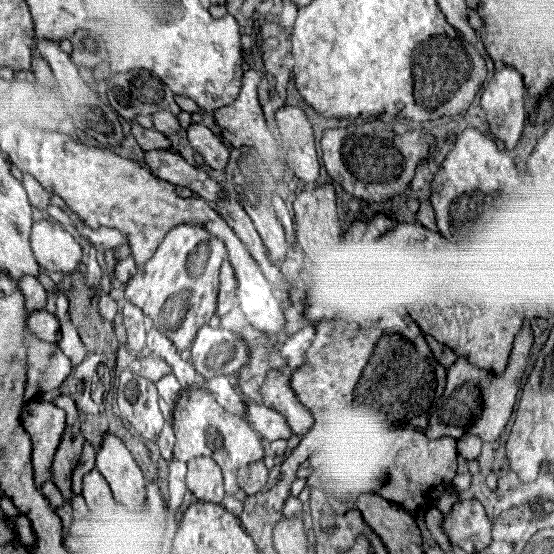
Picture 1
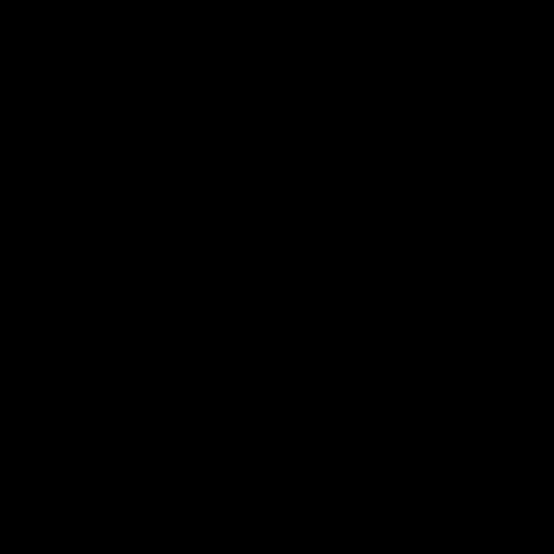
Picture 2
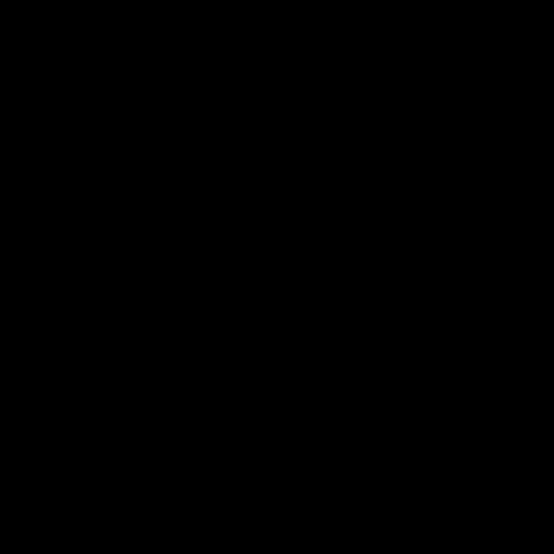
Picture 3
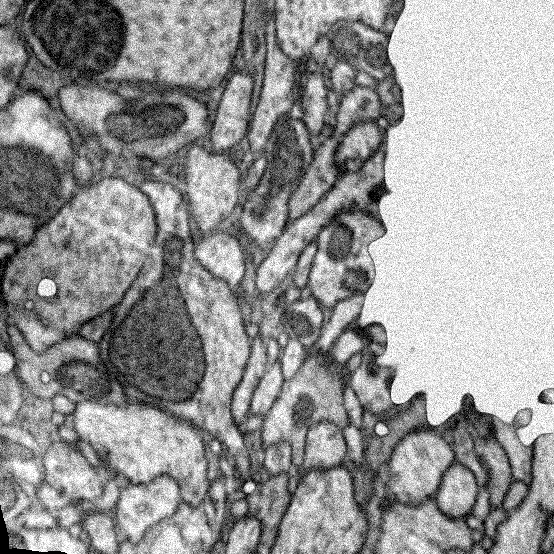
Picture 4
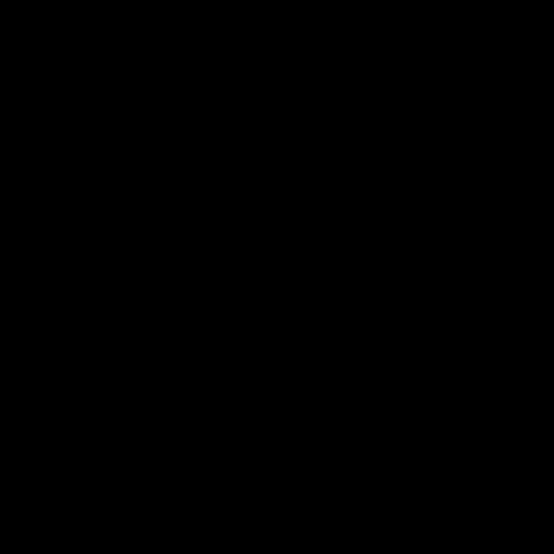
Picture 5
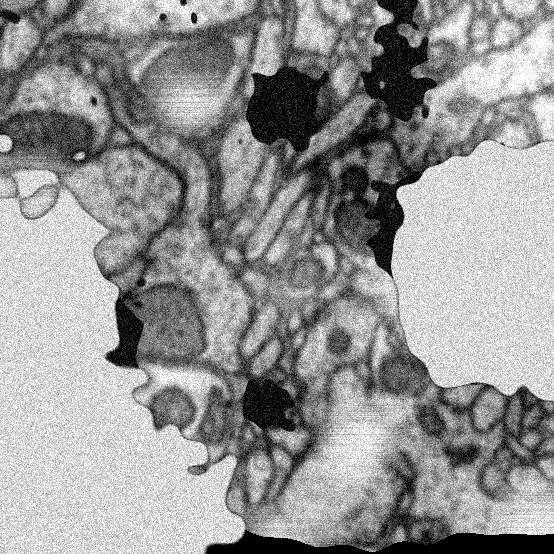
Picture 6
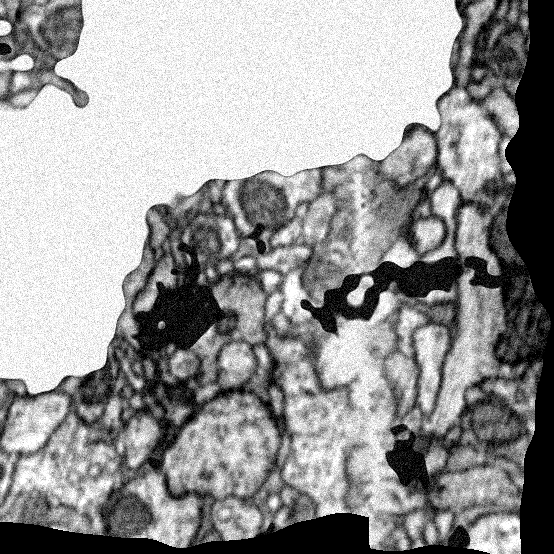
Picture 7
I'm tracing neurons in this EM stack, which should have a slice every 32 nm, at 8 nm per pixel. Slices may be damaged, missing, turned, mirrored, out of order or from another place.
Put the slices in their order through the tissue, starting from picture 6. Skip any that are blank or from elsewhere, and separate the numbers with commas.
6, 7, 1, 4

